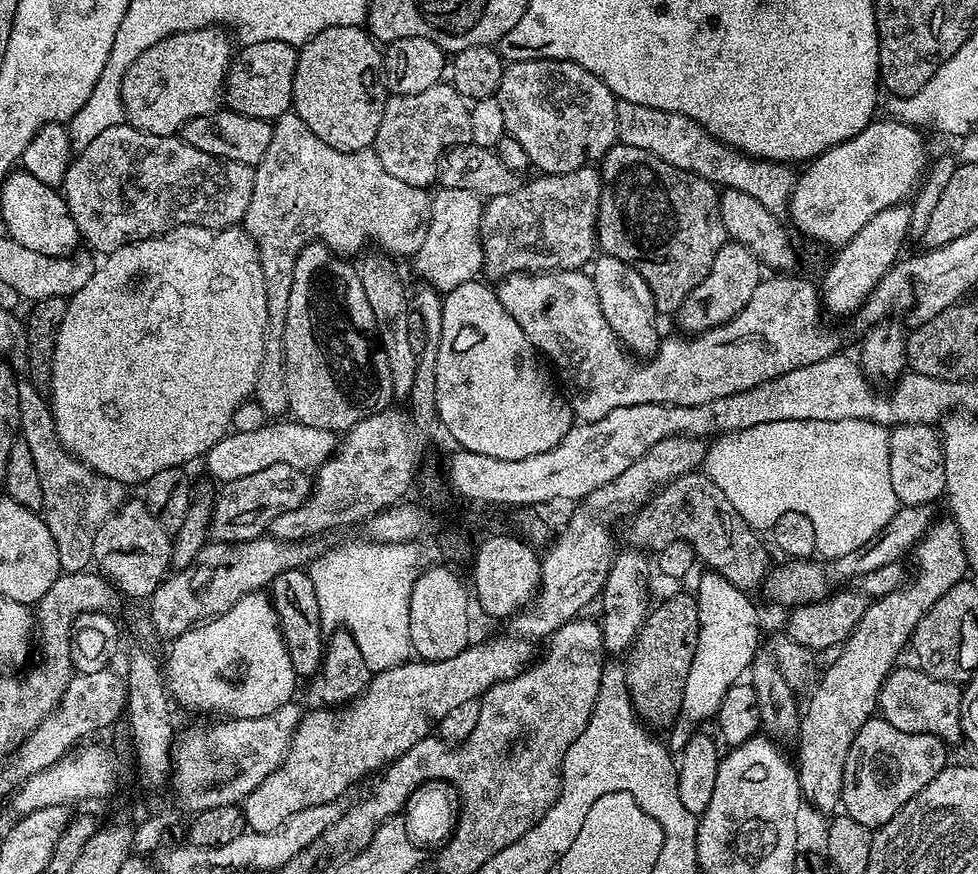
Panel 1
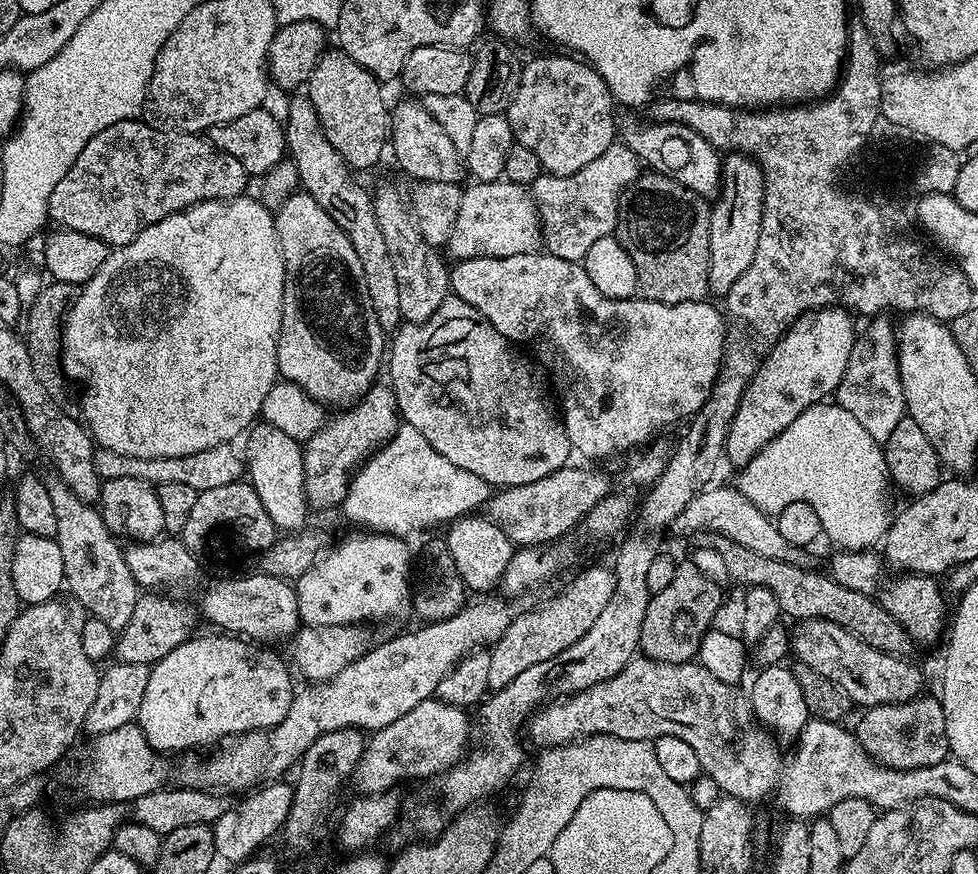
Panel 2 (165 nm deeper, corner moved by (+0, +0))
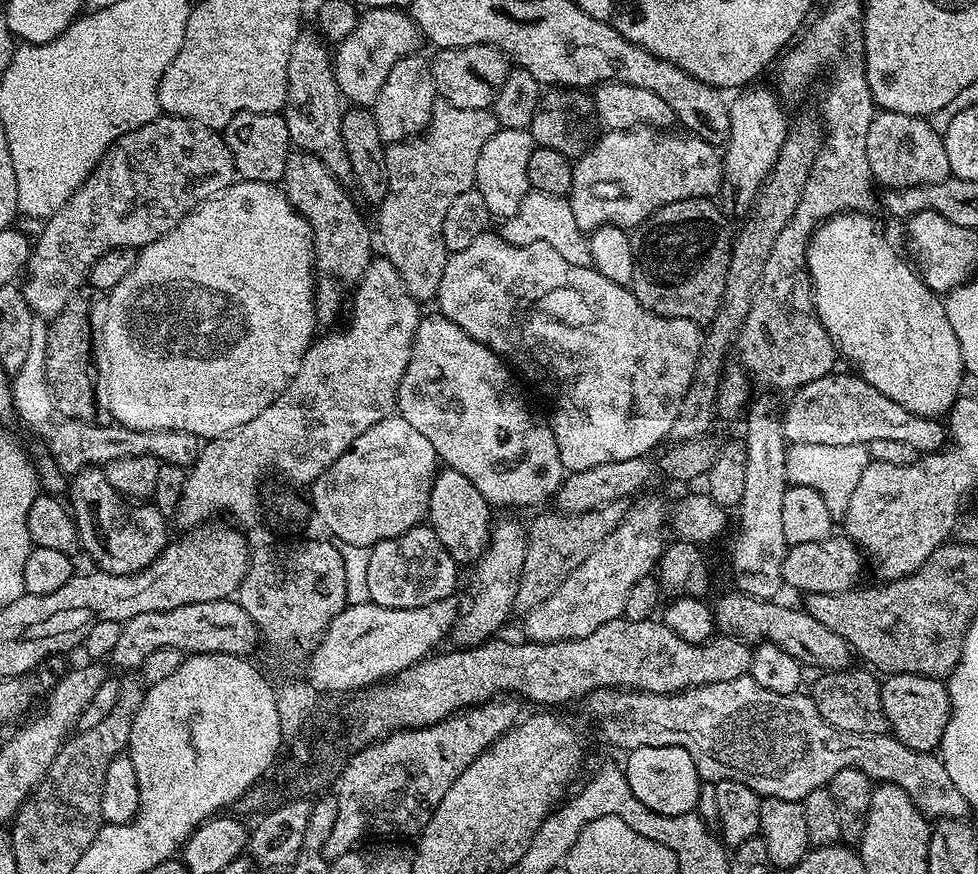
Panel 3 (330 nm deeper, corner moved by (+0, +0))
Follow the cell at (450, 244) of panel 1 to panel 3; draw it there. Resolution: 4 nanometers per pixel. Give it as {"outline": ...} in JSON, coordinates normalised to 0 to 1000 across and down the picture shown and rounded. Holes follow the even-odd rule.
{"outline":[[[541,219],[540,223],[534,227],[530,240],[514,248],[512,256],[515,257],[509,261],[509,269],[517,277],[529,281],[542,281],[546,277],[554,277],[558,281],[566,281],[566,286],[571,286],[571,291],[575,291],[579,300],[596,307],[605,305],[601,270],[591,259],[587,240],[583,240],[580,228],[576,224]]]}

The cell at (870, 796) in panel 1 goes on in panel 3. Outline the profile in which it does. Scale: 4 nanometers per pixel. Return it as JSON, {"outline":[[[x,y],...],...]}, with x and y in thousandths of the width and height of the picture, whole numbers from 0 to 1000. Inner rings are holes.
{"outline":[[[914,769],[903,775],[900,793],[911,841],[918,849],[930,854],[930,858],[956,862],[963,849],[969,823],[973,820],[968,781],[955,773]]]}

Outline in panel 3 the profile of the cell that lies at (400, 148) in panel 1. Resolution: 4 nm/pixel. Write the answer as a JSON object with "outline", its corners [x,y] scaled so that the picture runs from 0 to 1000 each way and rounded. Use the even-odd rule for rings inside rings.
{"outline":[[[447,117],[442,121],[442,134],[438,140],[437,146],[433,152],[420,162],[413,162],[404,170],[405,174],[405,197],[403,192],[403,208],[398,209],[397,220],[394,222],[392,229],[387,235],[387,241],[389,241],[389,265],[387,261],[387,279],[393,283],[391,288],[392,296],[400,300],[403,304],[403,309],[407,309],[407,314],[411,318],[411,323],[415,327],[415,332],[426,346],[445,344],[446,333],[448,332],[448,323],[452,323],[452,309],[456,309],[456,300],[460,292],[457,281],[454,279],[452,272],[452,254],[456,249],[456,240],[460,240],[460,231],[464,231],[464,227],[468,227],[468,222],[472,222],[476,216],[483,215],[487,209],[487,190],[489,188],[489,176],[491,169],[497,167],[497,162],[509,150],[509,143],[507,141],[506,130],[503,126],[498,124],[469,124],[463,119],[456,119],[453,117]]]}

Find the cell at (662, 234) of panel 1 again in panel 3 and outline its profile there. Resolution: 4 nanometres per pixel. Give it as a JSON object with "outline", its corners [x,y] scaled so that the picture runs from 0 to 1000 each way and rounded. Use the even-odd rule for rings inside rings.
{"outline":[[[706,227],[677,236],[645,262],[650,299],[644,328],[662,357],[681,364],[701,364],[717,373],[736,357],[746,287],[746,265],[744,270],[740,262],[739,245],[731,228]]]}

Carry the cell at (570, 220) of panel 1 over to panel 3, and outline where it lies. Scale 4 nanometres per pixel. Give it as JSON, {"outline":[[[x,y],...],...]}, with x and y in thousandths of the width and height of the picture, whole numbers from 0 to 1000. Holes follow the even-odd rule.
{"outline":[[[651,144],[641,146],[640,149],[619,150],[606,164],[605,168],[592,180],[585,189],[585,215],[581,219],[579,225],[583,240],[587,240],[587,249],[591,254],[591,259],[597,267],[603,268],[609,261],[615,261],[617,256],[627,256],[639,263],[651,261],[653,256],[665,245],[669,245],[677,236],[685,236],[685,231],[693,231],[694,229],[704,229],[706,227],[732,227],[736,222],[736,209],[738,208],[738,190],[740,189],[737,175],[734,173],[733,166],[722,162],[717,156],[709,156],[702,150],[680,149],[677,146],[665,146],[662,144]]]}

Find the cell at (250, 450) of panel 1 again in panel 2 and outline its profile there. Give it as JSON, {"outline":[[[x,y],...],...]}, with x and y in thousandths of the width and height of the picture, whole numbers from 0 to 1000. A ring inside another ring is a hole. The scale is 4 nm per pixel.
{"outline":[[[224,508],[202,519],[190,519],[186,524],[133,524],[119,519],[117,515],[102,513],[97,518],[99,542],[103,550],[117,547],[145,547],[145,551],[163,556],[170,551],[186,551],[186,556],[198,556],[200,564],[220,561],[223,556],[235,556],[251,543],[251,523],[240,517],[237,508]]]}

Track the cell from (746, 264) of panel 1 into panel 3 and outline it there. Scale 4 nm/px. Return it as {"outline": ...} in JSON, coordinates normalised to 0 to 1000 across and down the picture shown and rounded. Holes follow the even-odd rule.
{"outline":[[[762,100],[749,109],[753,111],[747,111],[744,120],[746,149],[738,169],[740,189],[735,228],[741,239],[749,238],[751,241],[757,243],[756,245],[764,244],[769,237],[773,221],[787,199],[791,185],[796,185],[800,162],[804,162],[808,145],[808,137],[802,134],[802,124],[798,120],[799,111],[788,100],[773,100]]]}

